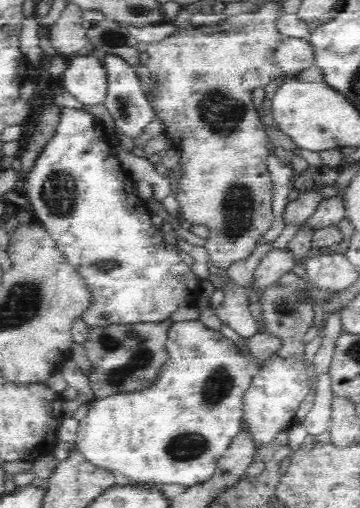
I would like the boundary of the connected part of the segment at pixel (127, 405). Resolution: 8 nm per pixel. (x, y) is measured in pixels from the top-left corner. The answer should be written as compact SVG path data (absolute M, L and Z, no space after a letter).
M198 320L180 321L172 322L169 326L166 349L170 353L170 360L168 360L166 368L162 370L162 376L158 378L158 382L154 386L150 386L146 390L140 390L140 392L132 392L132 394L116 394L108 398L102 398L102 400L95 399L92 403L89 403L87 416L79 421L77 440L75 441L78 444L78 449L82 449L88 461L93 462L94 465L105 467L112 471L116 475L118 486L132 486L132 482L137 482L138 485L142 486L160 487L164 484L178 484L178 486L184 486L184 488L188 489L206 484L206 482L214 478L221 465L222 457L229 450L230 442L234 440L234 437L239 434L242 428L244 397L251 383L252 370L250 362L235 352L232 341L224 337L220 331L206 328Z

